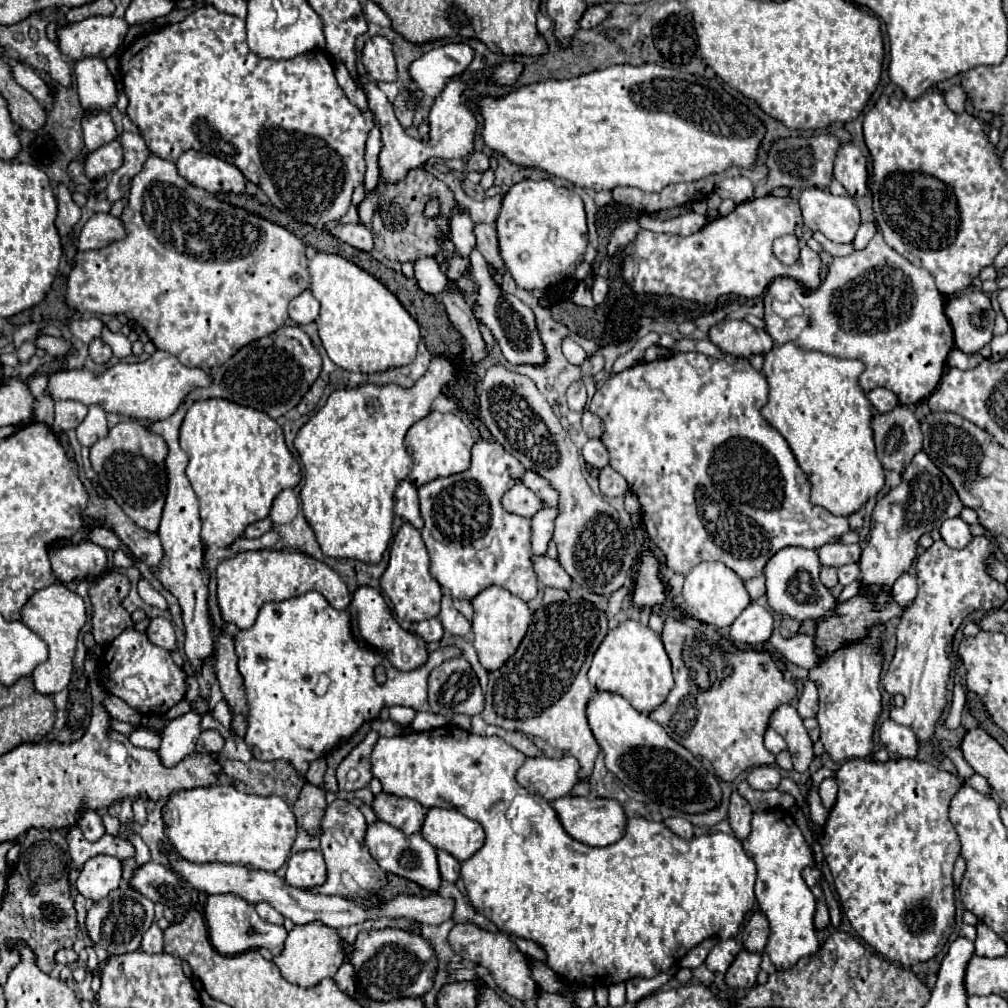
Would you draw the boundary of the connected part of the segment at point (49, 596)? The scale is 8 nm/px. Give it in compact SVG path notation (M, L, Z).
M56 582L52 586L46 586L42 590L38 590L22 608L20 612L20 620L34 630L50 648L50 656L46 662L42 662L34 672L32 672L32 680L34 680L34 688L36 692L42 694L58 694L60 690L64 690L70 684L70 670L74 672L74 652L76 652L76 640L78 640L78 632L82 628L82 624L86 622L86 606L84 600L74 594L68 586L64 586L62 582Z

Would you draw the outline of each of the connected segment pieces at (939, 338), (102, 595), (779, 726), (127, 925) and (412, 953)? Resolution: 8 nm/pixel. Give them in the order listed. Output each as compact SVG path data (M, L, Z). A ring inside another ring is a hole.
M880 232L874 234L864 250L852 252L846 258L834 258L826 278L814 292L808 292L802 286L798 288L798 282L786 280L786 277L775 278L764 293L763 304L766 310L766 332L776 344L794 342L802 350L818 350L830 356L856 358L866 366L860 388L864 392L888 388L904 406L918 404L922 398L928 398L930 392L934 392L944 372L944 360L950 348L954 348L952 326L944 314L944 298L934 286L934 278L924 268L910 264L906 258L894 252L884 242ZM792 300L797 301L801 309L776 309L776 306L788 305Z
M112 572L88 590L92 602L92 634L96 644L110 644L120 632L132 628L130 614L122 608L122 600L128 596L130 580Z
M792 704L778 706L770 716L770 726L788 742L788 752L792 754L794 770L806 772L814 754L812 742L802 724L802 718L798 716L798 710Z
M120 886L114 892L110 892L104 900L94 902L94 906L88 910L86 916L86 930L94 944L102 946L108 954L126 954L140 948L140 940L154 922L154 902L140 896L130 886Z
M400 928L360 932L354 942L354 950L346 960L354 966L358 988L376 1002L424 996L432 988L438 968L438 958L428 940Z

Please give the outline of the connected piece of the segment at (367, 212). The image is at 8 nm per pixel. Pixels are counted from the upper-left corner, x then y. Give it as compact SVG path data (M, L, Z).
M424 168L410 170L406 178L402 178L398 184L386 184L380 180L374 192L368 192L358 206L360 222L366 228L370 228L370 232L374 234L374 248L382 256L398 262L416 262L418 258L436 256L440 252L438 234L442 230L444 220L424 218L424 204L428 202L428 198L434 198L434 196L440 200L444 214L450 214L450 210L456 208L448 186L436 180Z

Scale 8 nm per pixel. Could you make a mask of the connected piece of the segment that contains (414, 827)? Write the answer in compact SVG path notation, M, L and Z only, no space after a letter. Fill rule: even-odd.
M378 794L374 798L374 814L378 816L378 820L406 832L406 834L414 834L422 830L422 820L426 818L426 808L416 802L416 800L408 800L408 798L398 798L392 794Z

